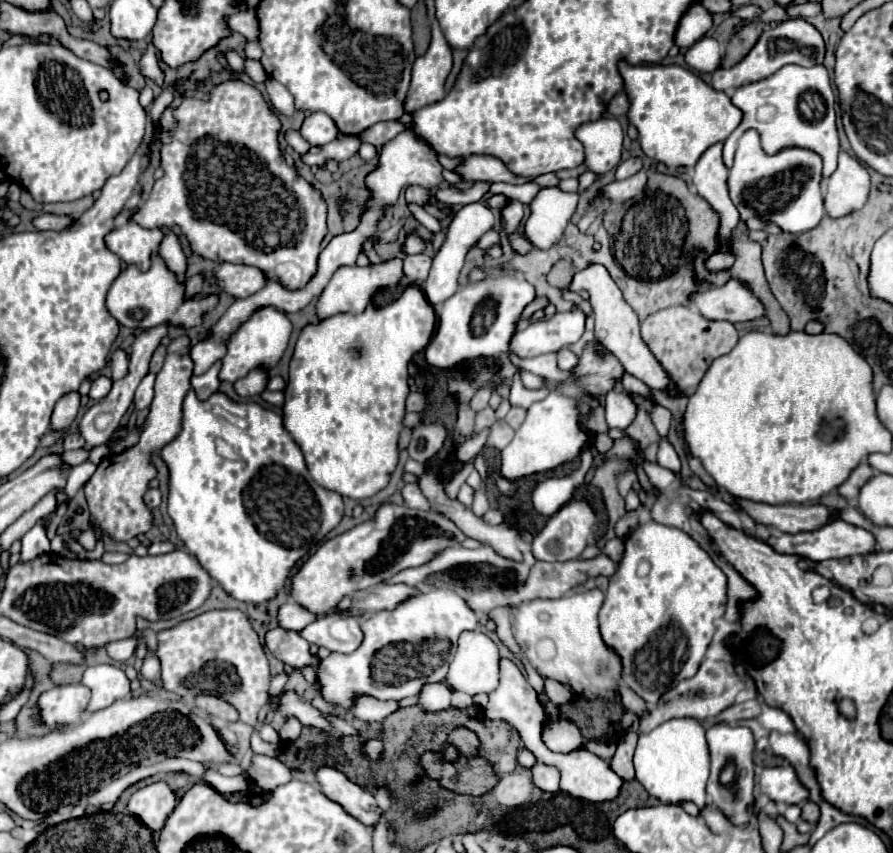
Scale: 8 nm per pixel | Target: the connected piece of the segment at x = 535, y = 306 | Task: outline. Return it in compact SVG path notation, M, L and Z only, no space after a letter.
M546 298L535 299L532 304L529 304L523 310L521 319L529 319L534 312L538 310L544 310L548 306L549 302Z

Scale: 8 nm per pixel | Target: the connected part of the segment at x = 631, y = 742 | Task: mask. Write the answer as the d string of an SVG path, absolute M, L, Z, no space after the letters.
M629 732L625 736L625 740L619 742L613 760L609 760L611 768L615 768L615 772L619 772L619 776L623 776L625 780L635 778L635 768L633 768L635 746L637 746L637 732Z

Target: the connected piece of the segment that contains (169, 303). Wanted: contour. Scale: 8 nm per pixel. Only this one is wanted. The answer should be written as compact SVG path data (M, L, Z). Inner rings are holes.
M159 254L153 256L153 264L147 272L141 272L137 266L127 266L111 284L107 294L107 308L117 318L117 322L127 328L139 330L149 330L165 322L183 328L199 326L203 314L213 310L215 304L217 304L215 296L185 300L185 284L179 284L175 280L175 274L169 272Z

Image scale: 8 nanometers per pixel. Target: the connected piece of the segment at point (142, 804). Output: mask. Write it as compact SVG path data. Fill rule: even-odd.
M165 782L149 784L137 790L129 800L129 812L137 816L149 830L161 830L173 808L175 794Z

